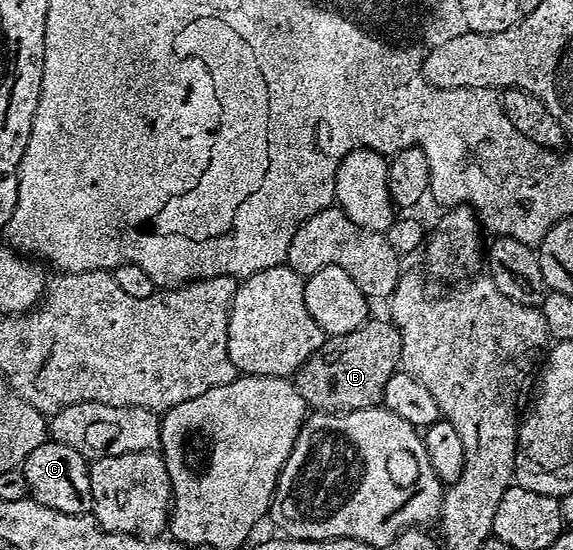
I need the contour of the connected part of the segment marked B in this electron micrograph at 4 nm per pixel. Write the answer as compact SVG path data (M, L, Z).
M368 320L363 323L361 328L357 328L353 332L345 332L344 334L332 334L323 342L315 351L308 353L305 357L301 368L293 375L293 381L297 392L301 392L301 400L307 402L308 407L315 412L326 412L329 414L341 414L349 410L367 410L371 406L379 406L383 400L383 393L385 392L385 384L389 384L389 376L393 376L396 370L400 369L399 357L401 356L401 340L399 339L399 330L395 327L395 323L390 320L384 322L374 322Z

